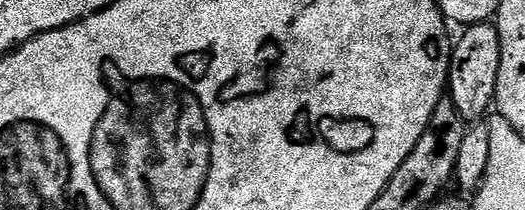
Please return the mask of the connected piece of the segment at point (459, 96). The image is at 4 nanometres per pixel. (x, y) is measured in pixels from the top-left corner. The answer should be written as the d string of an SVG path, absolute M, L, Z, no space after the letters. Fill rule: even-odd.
M495 22L474 23L463 28L460 40L452 43L452 58L448 60L447 98L452 100L454 109L464 119L465 124L481 122L493 110L498 89L498 65L502 65L502 41L498 37Z

